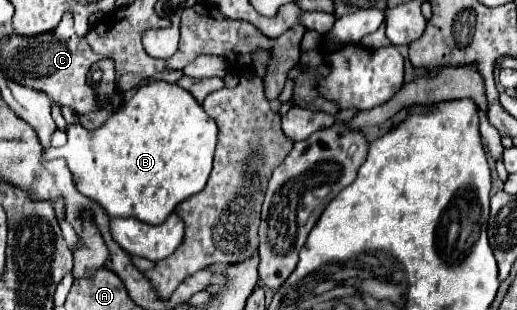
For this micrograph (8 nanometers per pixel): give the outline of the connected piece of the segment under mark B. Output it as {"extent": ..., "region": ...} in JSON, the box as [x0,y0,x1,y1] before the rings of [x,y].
{"extent":[43,81,217,225],"region":[[[165,81],[149,83],[113,113],[105,125],[95,131],[83,129],[79,123],[67,129],[67,143],[59,148],[43,148],[43,159],[63,158],[67,161],[77,189],[99,203],[109,217],[135,217],[149,225],[159,225],[173,213],[177,203],[197,195],[211,173],[213,153],[217,145],[217,123],[203,111],[189,91]]]}

